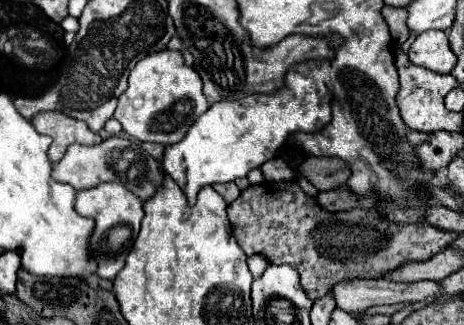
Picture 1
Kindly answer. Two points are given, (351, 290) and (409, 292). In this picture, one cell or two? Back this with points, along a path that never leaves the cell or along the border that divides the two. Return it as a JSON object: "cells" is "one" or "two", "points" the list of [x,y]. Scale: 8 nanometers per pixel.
{"cells":"one","points":[[399,297]]}

